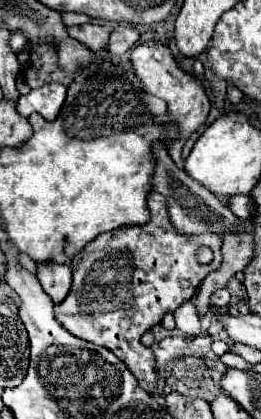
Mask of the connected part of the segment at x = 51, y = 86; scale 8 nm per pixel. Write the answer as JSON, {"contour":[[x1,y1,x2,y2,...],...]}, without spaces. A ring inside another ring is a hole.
{"contour":[[48,83,40,89,32,89,28,95,20,95,16,101,16,111,24,117,30,113,40,113,44,119,54,121,60,113,60,107,66,99,66,87,60,83]]}

